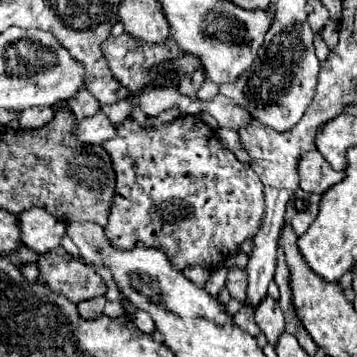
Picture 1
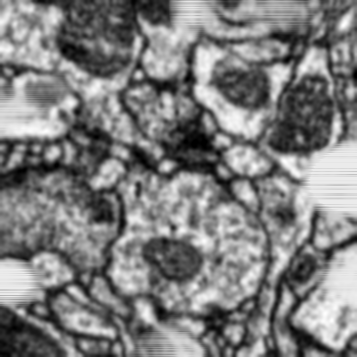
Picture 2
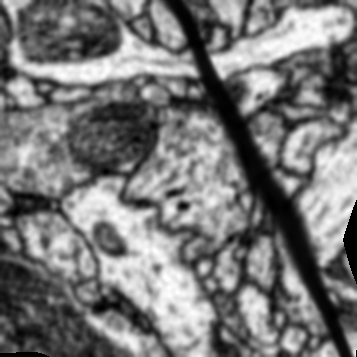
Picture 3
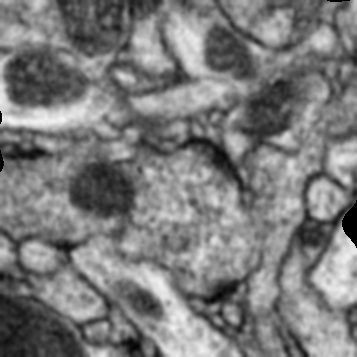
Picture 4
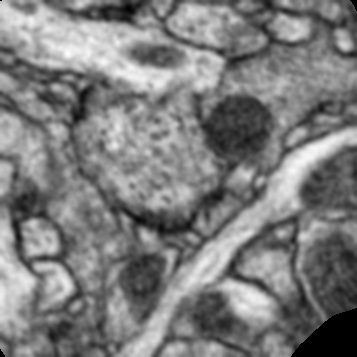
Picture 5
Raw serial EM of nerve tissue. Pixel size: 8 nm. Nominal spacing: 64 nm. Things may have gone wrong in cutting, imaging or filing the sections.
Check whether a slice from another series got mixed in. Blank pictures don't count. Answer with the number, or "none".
none

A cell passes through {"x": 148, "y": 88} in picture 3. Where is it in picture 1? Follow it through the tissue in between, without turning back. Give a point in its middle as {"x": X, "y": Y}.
{"x": 99, "y": 129}

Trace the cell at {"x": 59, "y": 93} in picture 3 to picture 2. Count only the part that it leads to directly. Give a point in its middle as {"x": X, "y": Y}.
{"x": 51, "y": 157}

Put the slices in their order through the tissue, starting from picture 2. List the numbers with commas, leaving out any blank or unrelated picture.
2, 1, 4, 5, 3

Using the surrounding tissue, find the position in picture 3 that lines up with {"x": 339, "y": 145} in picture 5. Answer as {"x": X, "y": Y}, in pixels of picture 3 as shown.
{"x": 34, "y": 63}

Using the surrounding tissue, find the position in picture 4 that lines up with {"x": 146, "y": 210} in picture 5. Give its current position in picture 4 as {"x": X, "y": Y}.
{"x": 222, "y": 173}

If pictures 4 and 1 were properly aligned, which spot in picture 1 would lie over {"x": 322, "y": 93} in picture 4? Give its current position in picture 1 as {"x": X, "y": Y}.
{"x": 308, "y": 65}

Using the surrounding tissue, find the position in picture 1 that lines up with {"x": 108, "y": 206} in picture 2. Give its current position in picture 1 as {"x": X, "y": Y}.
{"x": 94, "y": 165}

